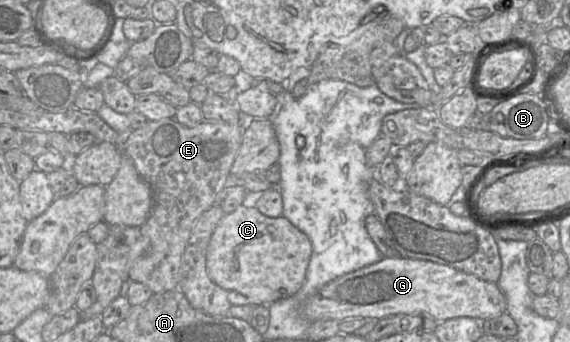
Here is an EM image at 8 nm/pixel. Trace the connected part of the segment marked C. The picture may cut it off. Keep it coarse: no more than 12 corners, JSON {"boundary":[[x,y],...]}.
{"boundary":[[240,205],[218,223],[210,279],[232,305],[303,286],[309,237]]}

